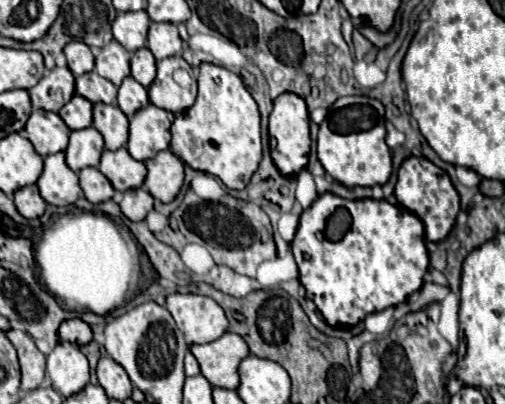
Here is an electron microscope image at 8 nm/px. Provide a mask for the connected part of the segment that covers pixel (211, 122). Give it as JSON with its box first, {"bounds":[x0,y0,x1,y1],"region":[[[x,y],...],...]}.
{"bounds":[170,63,262,189],"region":[[[202,63],[198,99],[190,109],[174,117],[170,131],[170,147],[192,169],[216,175],[228,189],[246,189],[262,157],[260,113],[256,101],[236,73],[214,63]]]}

